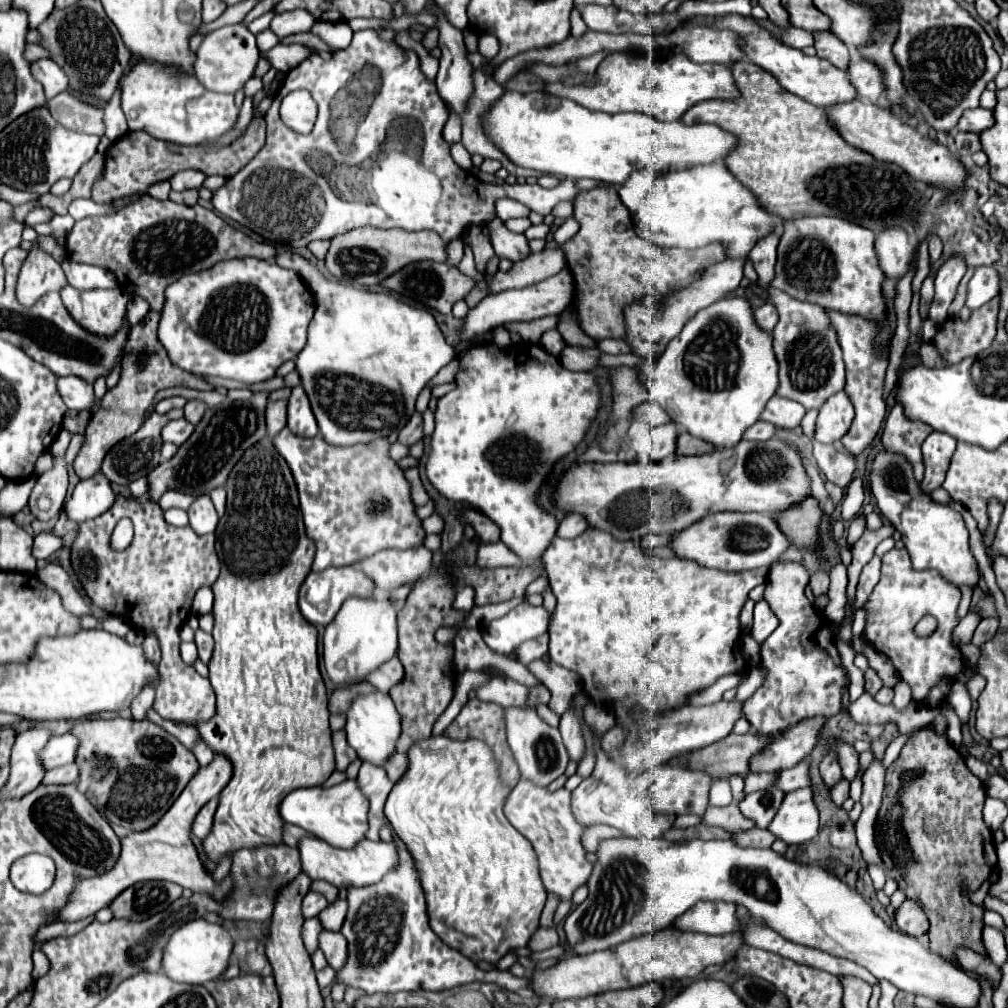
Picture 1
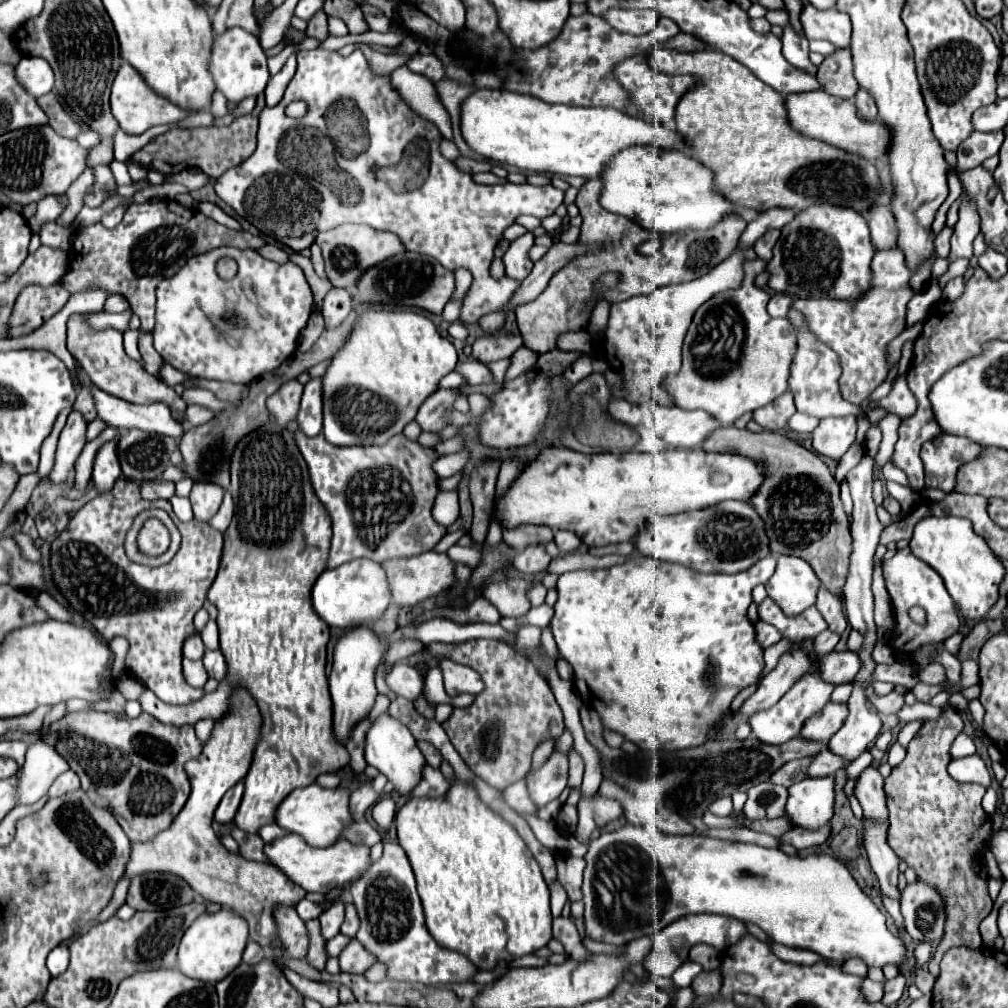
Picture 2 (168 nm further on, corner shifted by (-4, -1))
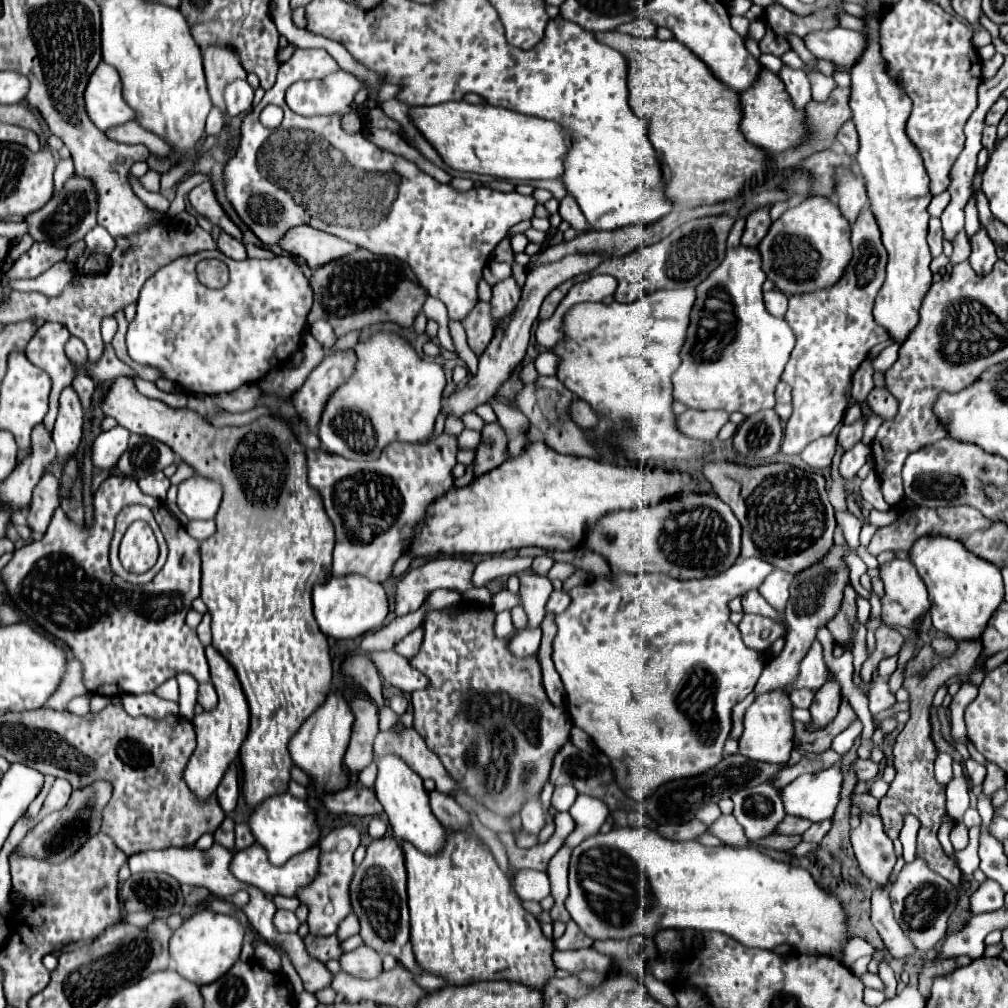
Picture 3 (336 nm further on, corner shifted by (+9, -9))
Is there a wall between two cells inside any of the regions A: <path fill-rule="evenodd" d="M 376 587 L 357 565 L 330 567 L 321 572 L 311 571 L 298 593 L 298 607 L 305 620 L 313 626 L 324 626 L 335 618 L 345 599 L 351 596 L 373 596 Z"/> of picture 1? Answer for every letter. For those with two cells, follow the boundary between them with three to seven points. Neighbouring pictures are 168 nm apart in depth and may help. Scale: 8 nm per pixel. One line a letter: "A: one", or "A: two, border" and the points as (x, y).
A: one

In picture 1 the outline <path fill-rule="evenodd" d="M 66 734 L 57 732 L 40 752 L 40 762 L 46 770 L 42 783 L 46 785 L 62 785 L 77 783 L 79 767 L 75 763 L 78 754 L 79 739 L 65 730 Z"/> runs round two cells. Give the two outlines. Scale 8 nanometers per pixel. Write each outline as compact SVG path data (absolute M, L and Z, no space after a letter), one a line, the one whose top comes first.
M69 729L65 732L66 734L57 732L40 752L39 759L43 763L44 770L48 771L75 763L80 744L79 739L76 739Z
M76 763L66 764L61 767L46 771L42 783L46 785L77 783L79 773L80 770Z

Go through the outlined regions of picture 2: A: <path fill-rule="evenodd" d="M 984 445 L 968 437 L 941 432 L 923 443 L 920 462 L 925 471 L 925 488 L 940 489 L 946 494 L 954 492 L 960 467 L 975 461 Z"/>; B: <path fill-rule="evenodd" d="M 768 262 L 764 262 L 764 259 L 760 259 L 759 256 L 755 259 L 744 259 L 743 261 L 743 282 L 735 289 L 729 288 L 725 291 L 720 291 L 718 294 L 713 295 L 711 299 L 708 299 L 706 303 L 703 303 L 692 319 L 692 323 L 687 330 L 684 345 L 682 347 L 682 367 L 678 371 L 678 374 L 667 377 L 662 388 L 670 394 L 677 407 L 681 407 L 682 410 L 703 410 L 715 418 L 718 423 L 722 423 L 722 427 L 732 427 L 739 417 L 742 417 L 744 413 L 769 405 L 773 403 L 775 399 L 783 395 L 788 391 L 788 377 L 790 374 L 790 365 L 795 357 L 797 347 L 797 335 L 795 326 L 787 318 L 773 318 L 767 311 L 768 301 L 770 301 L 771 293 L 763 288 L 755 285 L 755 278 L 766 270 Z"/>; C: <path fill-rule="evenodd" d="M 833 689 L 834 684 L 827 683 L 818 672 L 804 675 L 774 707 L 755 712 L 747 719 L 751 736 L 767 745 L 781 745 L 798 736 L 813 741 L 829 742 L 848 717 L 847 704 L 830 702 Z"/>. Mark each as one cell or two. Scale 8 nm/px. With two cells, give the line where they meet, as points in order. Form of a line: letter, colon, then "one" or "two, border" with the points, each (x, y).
A: one
B: one
C: two, border (830, 702), (815, 712), (804, 723), (800, 728), (800, 735)

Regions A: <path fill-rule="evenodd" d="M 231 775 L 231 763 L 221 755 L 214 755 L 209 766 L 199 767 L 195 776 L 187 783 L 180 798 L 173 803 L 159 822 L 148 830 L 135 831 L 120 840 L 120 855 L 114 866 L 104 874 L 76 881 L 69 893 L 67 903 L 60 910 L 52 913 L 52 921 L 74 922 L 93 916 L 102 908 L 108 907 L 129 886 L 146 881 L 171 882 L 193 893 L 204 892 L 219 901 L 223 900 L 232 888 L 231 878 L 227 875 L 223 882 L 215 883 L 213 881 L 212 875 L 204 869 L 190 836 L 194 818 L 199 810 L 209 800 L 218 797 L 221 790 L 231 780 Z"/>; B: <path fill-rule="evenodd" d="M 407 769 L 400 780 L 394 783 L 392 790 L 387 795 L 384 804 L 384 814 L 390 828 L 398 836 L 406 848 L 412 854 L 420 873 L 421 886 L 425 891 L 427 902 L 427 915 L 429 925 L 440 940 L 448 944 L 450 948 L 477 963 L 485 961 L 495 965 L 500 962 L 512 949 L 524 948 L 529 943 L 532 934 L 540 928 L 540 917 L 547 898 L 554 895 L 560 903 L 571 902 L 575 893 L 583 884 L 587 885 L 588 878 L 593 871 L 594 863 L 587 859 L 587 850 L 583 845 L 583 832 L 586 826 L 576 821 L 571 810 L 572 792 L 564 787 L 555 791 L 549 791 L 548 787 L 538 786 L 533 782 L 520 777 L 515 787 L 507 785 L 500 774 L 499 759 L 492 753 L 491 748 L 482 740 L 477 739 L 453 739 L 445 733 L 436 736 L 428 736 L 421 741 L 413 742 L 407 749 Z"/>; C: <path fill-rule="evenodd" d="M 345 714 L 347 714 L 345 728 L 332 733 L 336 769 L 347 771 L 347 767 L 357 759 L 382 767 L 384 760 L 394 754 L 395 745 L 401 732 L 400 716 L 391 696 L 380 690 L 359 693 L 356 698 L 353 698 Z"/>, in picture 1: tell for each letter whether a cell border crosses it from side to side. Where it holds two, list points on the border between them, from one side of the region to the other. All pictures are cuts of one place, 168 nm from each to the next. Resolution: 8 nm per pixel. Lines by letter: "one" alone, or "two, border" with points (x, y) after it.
A: one
B: two, border (512, 787), (503, 804), (504, 815), (531, 844), (537, 858), (541, 883), (549, 895)
C: two, border (344, 729), (346, 741), (358, 758)

